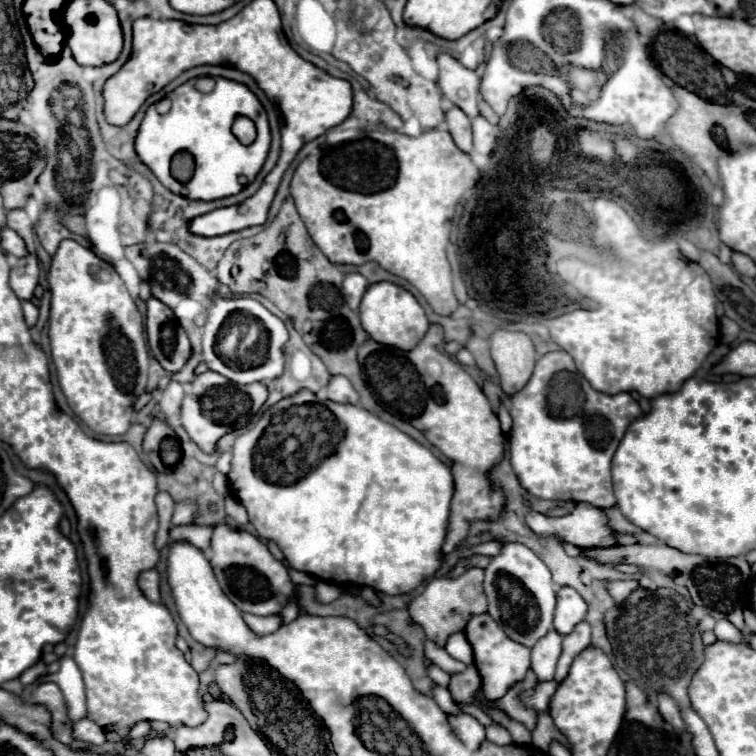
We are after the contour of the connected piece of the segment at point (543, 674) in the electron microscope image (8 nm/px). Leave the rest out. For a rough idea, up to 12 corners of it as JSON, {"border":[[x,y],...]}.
{"border":[[550,630],[532,648],[540,682],[554,680],[562,636]]}

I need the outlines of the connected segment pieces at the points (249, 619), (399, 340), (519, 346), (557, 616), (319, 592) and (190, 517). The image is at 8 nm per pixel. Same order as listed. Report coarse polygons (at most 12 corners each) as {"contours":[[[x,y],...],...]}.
{"contours":[[[250,616],[244,622],[260,636],[280,628],[280,616]],[[392,282],[368,286],[360,322],[374,342],[412,350],[430,328]],[[530,336],[490,338],[502,390],[522,390],[536,362]],[[570,586],[556,592],[554,628],[570,634],[586,616],[586,602]],[[316,584],[316,598],[328,604],[342,596],[338,584]],[[178,504],[172,524],[188,525],[194,520],[196,508]]]}

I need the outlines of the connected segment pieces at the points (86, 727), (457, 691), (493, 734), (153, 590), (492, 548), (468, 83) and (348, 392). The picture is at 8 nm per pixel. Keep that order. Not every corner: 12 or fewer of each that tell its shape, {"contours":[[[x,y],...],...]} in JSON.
{"contours":[[[82,718],[74,724],[74,738],[92,744],[106,740],[104,728]],[[452,674],[454,700],[474,702],[480,692],[478,674]],[[500,724],[486,726],[486,738],[498,746],[512,742],[510,732]],[[158,570],[142,572],[138,584],[148,600],[160,602]],[[484,542],[472,548],[472,554],[496,556],[500,542]],[[438,56],[438,86],[468,118],[476,118],[476,72]],[[332,376],[328,398],[342,404],[358,404],[350,380]]]}

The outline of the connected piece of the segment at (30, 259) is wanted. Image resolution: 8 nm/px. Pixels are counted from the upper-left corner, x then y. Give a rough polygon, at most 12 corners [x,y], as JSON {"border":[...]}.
{"border":[[34,244],[10,272],[10,288],[30,300],[38,284]]}

